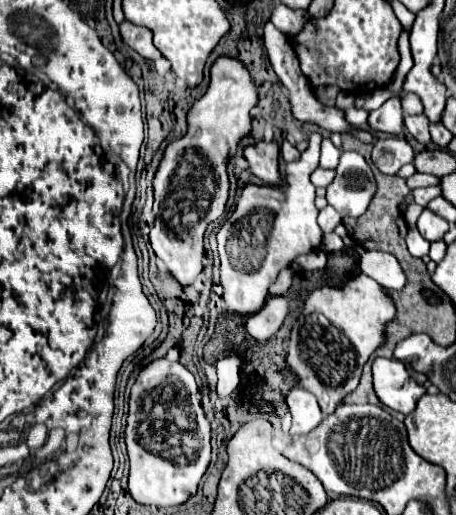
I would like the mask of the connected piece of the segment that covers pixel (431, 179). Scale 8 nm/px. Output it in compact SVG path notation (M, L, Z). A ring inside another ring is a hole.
M414 173L410 179L406 179L406 185L414 191L418 187L428 187L428 185L440 185L440 179L434 175L426 175L426 173Z

